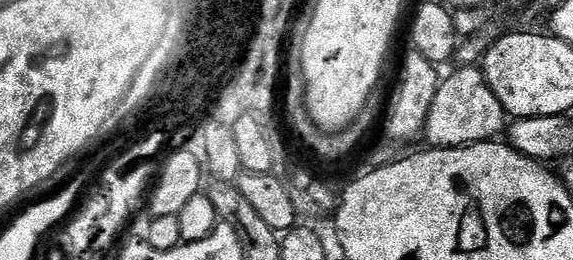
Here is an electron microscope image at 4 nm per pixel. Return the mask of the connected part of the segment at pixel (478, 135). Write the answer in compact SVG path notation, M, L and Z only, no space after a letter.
M459 66L452 76L442 77L425 129L427 144L433 148L466 148L468 144L494 141L507 128L507 115L497 94L489 86L482 67Z

